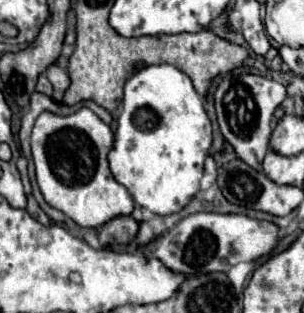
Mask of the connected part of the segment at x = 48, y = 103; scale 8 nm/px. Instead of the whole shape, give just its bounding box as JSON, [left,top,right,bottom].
[18,93,78,191]

